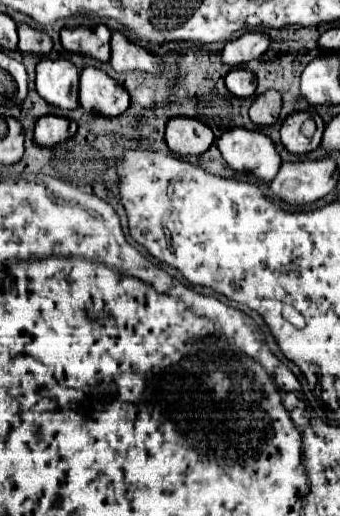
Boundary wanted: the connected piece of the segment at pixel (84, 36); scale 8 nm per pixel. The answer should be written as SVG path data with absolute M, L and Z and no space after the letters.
M105 26L61 30L61 44L65 52L83 54L99 62L109 62L109 38L111 32Z

